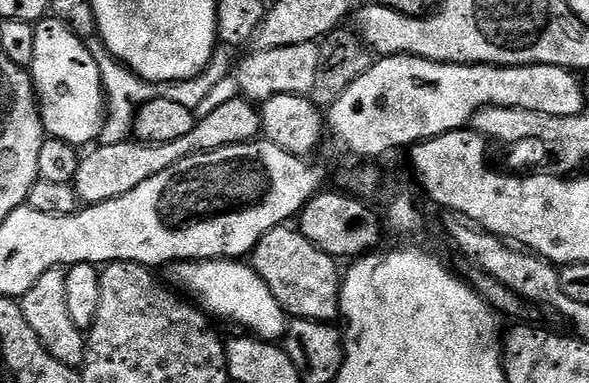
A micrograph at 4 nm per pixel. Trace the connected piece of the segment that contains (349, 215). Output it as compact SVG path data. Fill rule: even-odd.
M327 190L315 194L298 215L297 226L301 234L338 260L356 260L374 253L381 242L381 222L376 212L369 210L368 204L361 202L365 200L352 193L340 194L337 190Z

